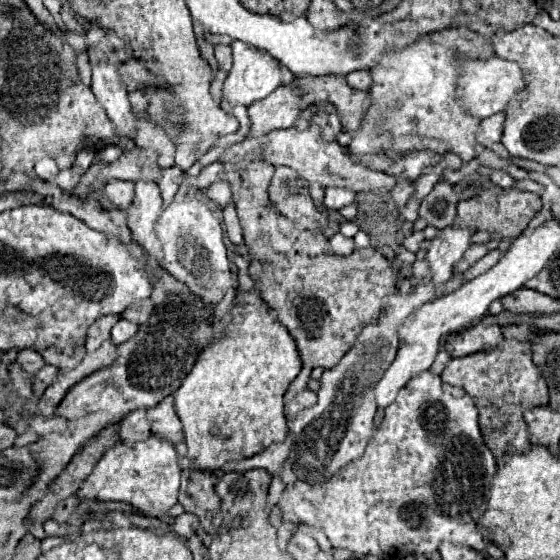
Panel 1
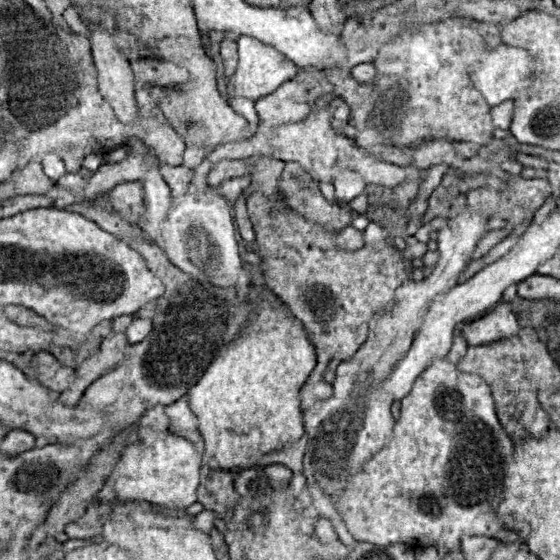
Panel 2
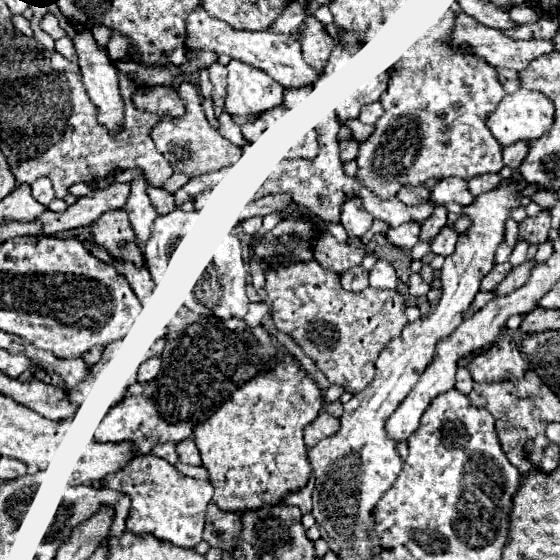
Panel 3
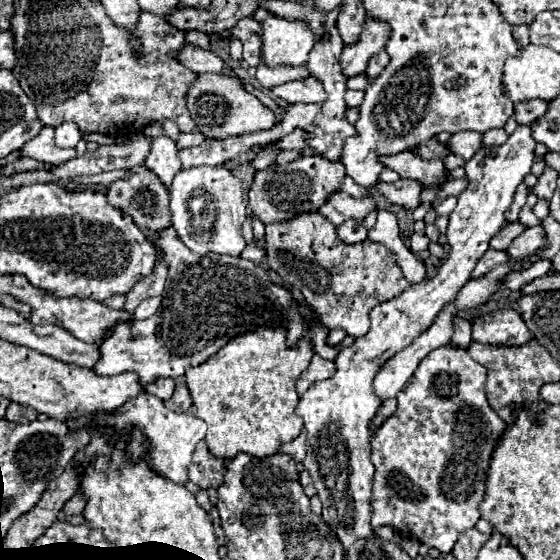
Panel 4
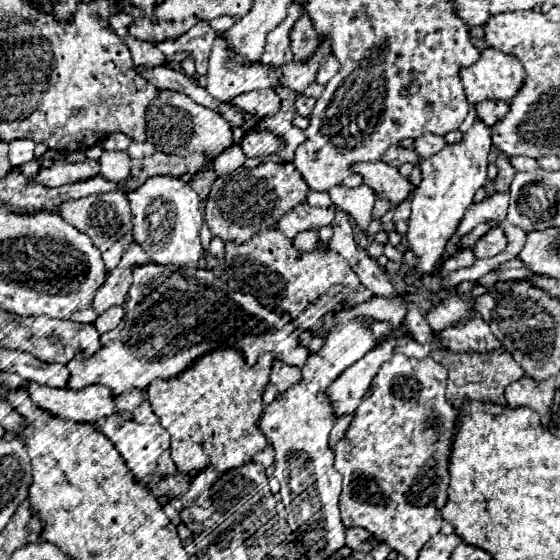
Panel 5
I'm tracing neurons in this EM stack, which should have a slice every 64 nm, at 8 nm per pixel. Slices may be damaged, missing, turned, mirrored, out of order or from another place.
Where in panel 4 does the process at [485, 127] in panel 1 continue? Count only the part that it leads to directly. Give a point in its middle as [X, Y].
[527, 112]

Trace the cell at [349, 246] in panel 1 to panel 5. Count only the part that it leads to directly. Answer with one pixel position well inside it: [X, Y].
[308, 240]

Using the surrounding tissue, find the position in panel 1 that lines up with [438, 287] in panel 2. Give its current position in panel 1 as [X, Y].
[425, 297]

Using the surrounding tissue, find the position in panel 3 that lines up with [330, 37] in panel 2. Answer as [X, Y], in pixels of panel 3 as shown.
[318, 62]

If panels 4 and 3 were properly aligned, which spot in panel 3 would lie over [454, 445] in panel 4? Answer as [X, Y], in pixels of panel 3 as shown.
[465, 490]

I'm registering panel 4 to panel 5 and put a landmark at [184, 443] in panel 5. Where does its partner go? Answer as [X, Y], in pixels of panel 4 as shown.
[218, 430]

